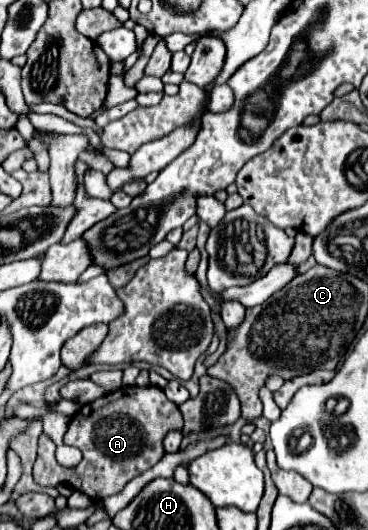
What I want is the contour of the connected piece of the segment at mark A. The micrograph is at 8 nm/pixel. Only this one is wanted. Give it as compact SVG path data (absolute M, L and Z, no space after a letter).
M123 386L115 392L105 394L103 398L97 398L91 404L81 406L79 412L71 418L63 442L83 452L83 460L77 466L61 466L55 460L53 440L41 434L39 456L33 468L35 482L41 486L67 484L87 494L91 500L119 494L129 480L143 474L163 458L163 436L169 430L179 430L181 426L183 418L179 414L179 408L171 400L167 400L161 388Z

